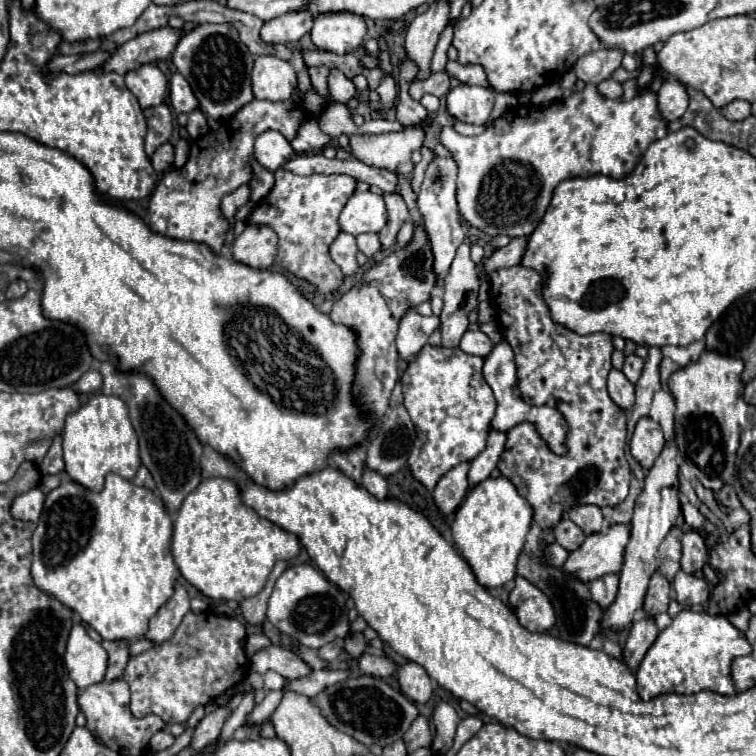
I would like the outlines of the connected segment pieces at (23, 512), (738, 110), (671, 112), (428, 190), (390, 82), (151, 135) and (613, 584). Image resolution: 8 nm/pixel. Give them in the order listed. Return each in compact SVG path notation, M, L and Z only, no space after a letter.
M33 488L29 492L23 492L13 498L11 504L11 516L15 520L27 520L27 522L37 522L39 514L43 510L43 500L45 494L39 488Z
M735 100L735 102L727 104L727 106L723 106L721 114L727 120L745 120L751 114L751 104L745 102L745 100Z
M667 80L663 82L661 90L657 92L657 102L659 102L659 112L667 122L679 120L689 104L689 96L685 92L685 86L677 80Z
M435 156L433 162L427 166L425 180L419 190L419 210L423 216L425 232L429 236L431 252L433 252L433 272L437 274L437 288L445 286L445 276L449 272L449 266L455 258L457 248L465 240L465 228L459 222L457 214L457 200L455 200L455 180L457 180L457 164L453 158L441 158Z
M388 75L376 89L380 96L381 103L388 109L394 105L395 95L398 96L397 84L395 86L395 79Z
M161 104L161 106L145 110L145 120L147 120L145 152L147 156L151 156L161 144L165 144L171 138L173 116L171 116L171 110L165 104Z
M607 574L589 584L591 588L591 598L597 602L603 610L609 608L615 602L617 590L619 590L619 576L617 574Z

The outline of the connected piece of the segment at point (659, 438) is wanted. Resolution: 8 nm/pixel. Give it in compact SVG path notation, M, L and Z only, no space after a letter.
M641 418L641 422L637 422L637 426L635 426L629 446L631 446L633 458L647 472L659 458L661 450L665 448L665 438L663 438L661 426L657 422L653 422L651 418Z

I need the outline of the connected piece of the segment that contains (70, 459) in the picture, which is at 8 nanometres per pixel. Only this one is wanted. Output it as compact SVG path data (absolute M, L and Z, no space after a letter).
M95 394L77 412L69 414L63 428L63 456L69 478L91 492L103 490L103 480L109 472L119 474L125 480L133 480L141 460L137 434L129 422L129 410L125 402L121 402L121 398Z

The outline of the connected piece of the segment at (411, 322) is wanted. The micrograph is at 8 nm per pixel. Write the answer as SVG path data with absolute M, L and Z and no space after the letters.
M409 308L399 320L397 352L405 362L413 362L419 350L427 344L427 338L439 328L437 316L421 316L415 308Z

